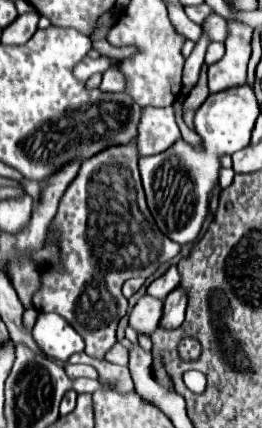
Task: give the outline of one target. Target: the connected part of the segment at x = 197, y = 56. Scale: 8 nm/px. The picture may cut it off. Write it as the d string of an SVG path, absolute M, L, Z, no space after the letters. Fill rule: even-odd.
M202 30L200 40L196 42L192 54L188 56L188 60L184 64L184 78L182 78L182 84L184 84L182 90L184 90L184 94L188 94L196 86L196 82L198 82L198 74L200 74L200 68L202 68L202 62L204 62L204 52L206 52L208 44L210 44L210 38Z

